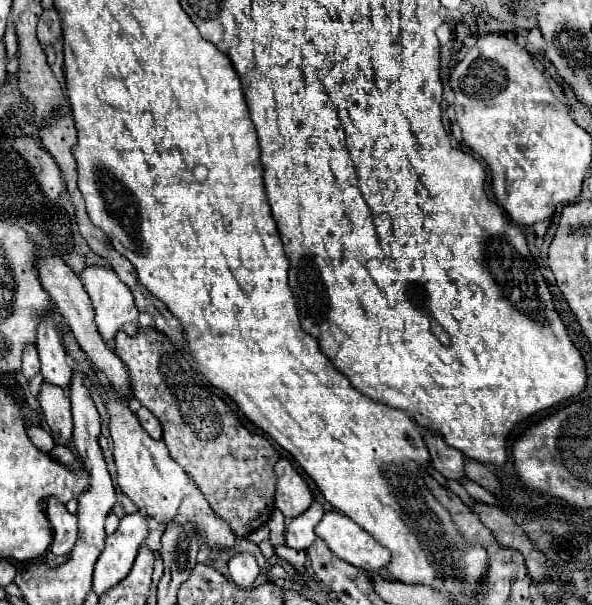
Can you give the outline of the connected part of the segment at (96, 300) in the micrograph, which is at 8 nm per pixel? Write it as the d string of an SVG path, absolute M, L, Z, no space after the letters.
M87 268L81 274L81 282L91 298L91 306L95 310L95 326L101 334L101 338L109 344L117 332L125 332L129 336L135 336L139 330L139 310L135 306L135 300L131 296L131 290L115 276L113 270L107 268Z

